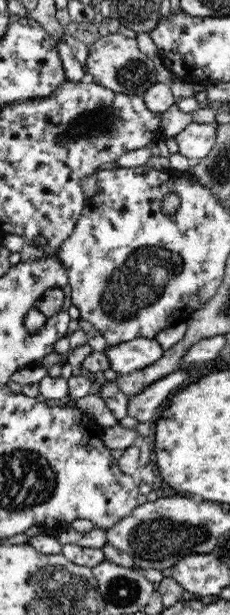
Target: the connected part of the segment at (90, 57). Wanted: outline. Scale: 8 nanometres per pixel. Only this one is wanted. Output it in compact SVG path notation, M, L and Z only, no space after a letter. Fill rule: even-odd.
M118 32L115 35L100 36L98 41L85 48L87 59L82 68L84 68L85 75L92 76L93 83L101 87L124 95L143 96L150 87L157 83L157 69L152 59L140 53L135 39L126 39Z

